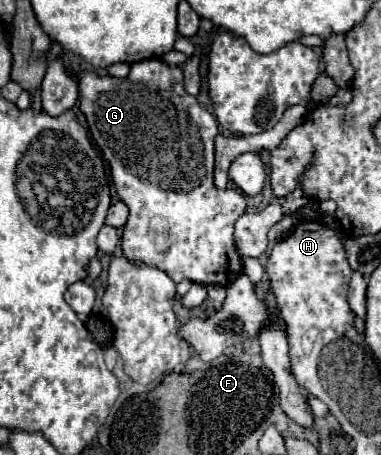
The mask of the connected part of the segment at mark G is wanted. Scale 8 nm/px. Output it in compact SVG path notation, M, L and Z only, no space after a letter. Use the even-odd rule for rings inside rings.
M146 59L146 61L140 61L140 63L132 63L130 75L124 77L124 79L116 79L116 77L110 77L110 75L100 77L96 73L76 73L76 75L78 75L78 81L80 81L80 97L82 97L80 109L84 111L84 115L88 119L94 141L102 149L102 155L106 157L106 161L110 163L112 179L114 179L118 197L130 207L130 217L128 217L128 223L126 223L124 235L122 235L124 255L132 261L138 259L146 265L152 265L152 267L158 267L158 269L166 271L172 281L188 279L192 283L200 283L200 285L206 285L206 287L210 287L210 285L226 287L228 283L232 283L244 269L242 257L240 257L240 253L234 245L234 223L238 221L238 217L242 217L246 213L248 203L246 203L246 197L244 197L242 191L236 191L236 189L218 191L216 185L214 185L214 177L212 177L214 175L214 137L218 135L218 121L210 111L200 107L196 97L186 93L184 85L182 85L182 69L180 67L168 67L168 65L160 63L160 59Z

